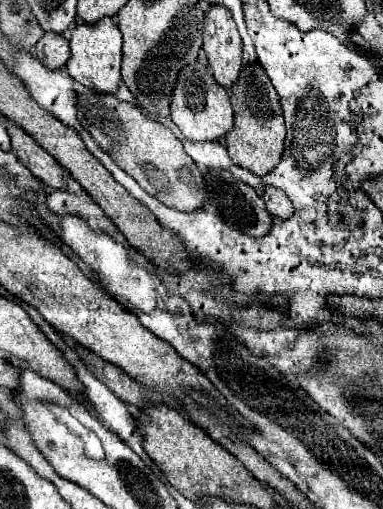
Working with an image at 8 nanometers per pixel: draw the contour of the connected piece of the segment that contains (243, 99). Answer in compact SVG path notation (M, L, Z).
M258 62L246 64L240 70L238 82L232 86L232 108L234 108L234 128L226 134L226 148L234 164L264 176L268 170L272 170L282 156L284 150L284 116L280 108L280 96L276 94L272 82L268 80L268 74L264 74L264 68L260 68Z

